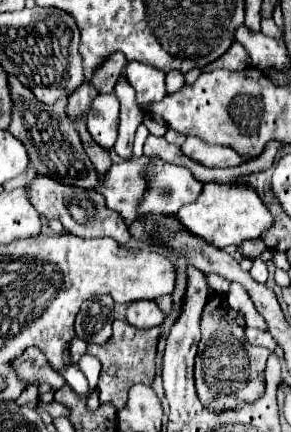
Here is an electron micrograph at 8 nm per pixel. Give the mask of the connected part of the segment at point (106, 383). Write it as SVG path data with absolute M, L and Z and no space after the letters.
M113 321L113 335L109 337L107 343L97 345L97 343L87 343L87 353L95 355L103 369L99 377L99 399L101 403L113 403L117 409L125 405L127 391L135 383L145 383L151 385L155 377L155 349L157 349L157 339L159 339L159 327L153 329L137 329L129 325L127 321Z

